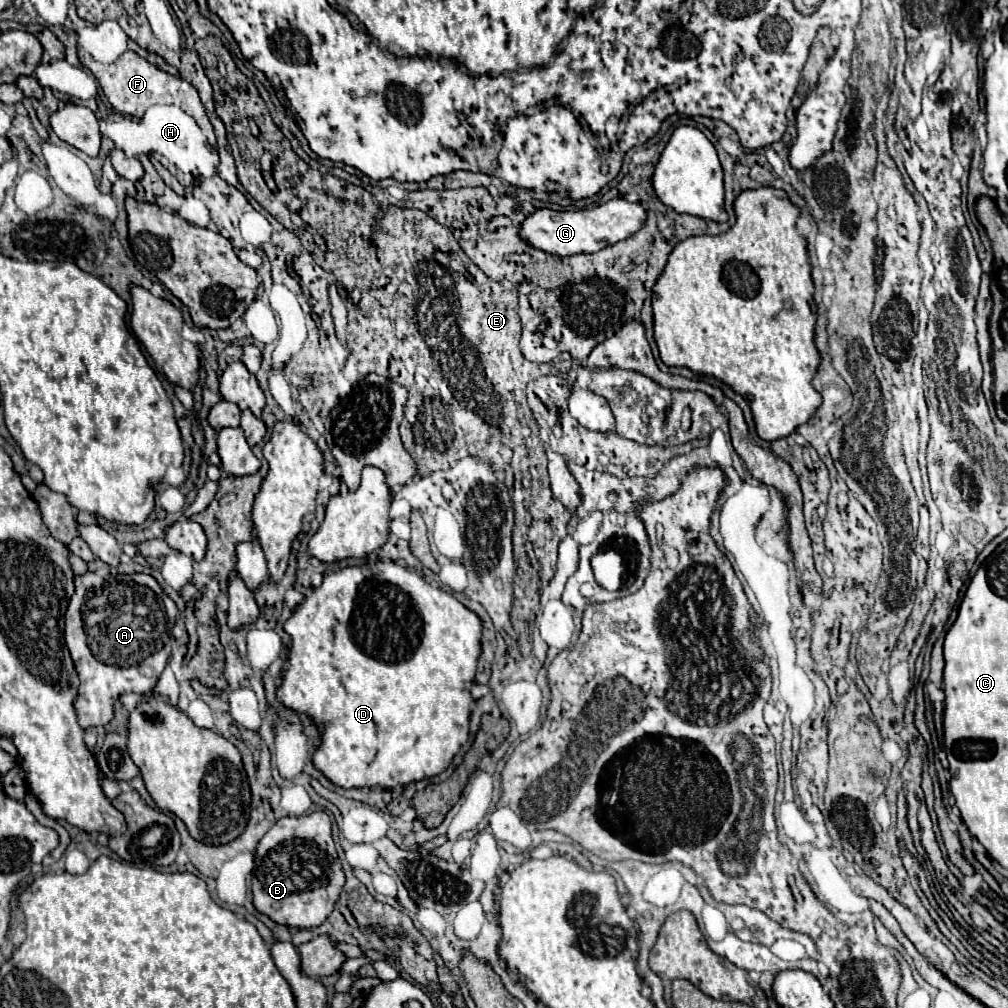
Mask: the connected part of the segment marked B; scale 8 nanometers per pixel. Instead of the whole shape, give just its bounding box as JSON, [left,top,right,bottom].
[251,810,345,928]

